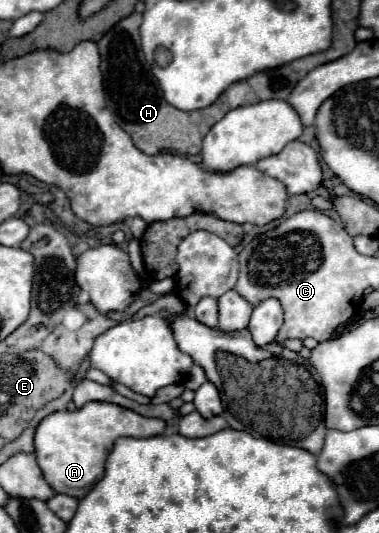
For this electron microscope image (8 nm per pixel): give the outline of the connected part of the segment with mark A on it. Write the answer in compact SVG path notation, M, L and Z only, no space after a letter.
M89 402L81 410L73 412L61 410L53 412L53 416L47 416L37 426L35 456L39 468L43 470L45 480L49 480L55 492L73 498L83 498L105 476L105 460L117 438L121 436L149 438L149 436L159 436L165 430L167 424L159 418L145 418L117 404Z

